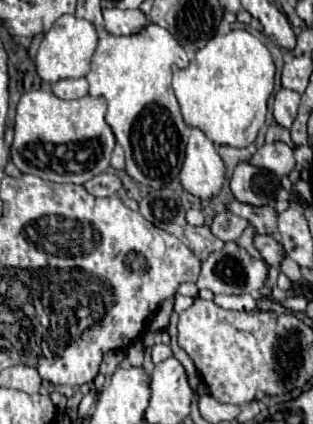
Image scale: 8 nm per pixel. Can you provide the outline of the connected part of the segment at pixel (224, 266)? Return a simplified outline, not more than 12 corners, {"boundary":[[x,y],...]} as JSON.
{"boundary":[[236,242],[202,262],[196,286],[214,294],[260,290],[268,264]]}

